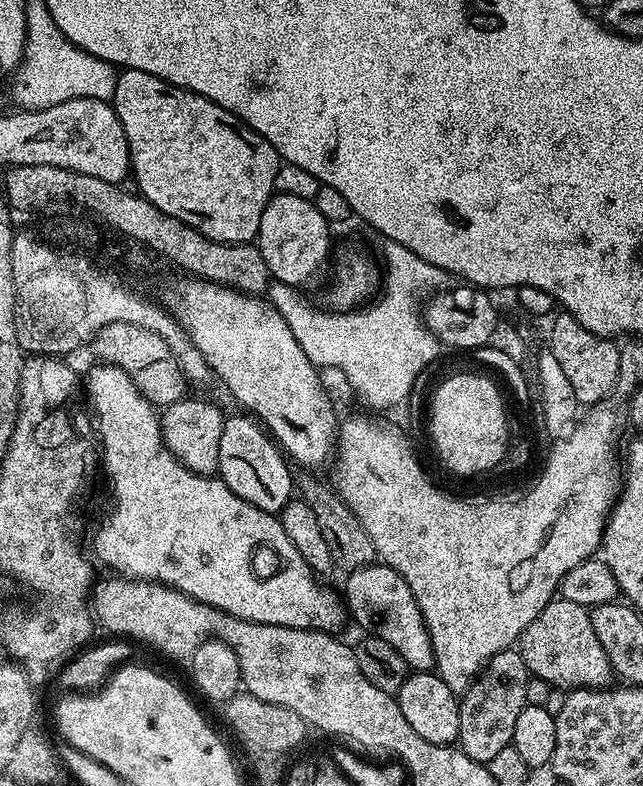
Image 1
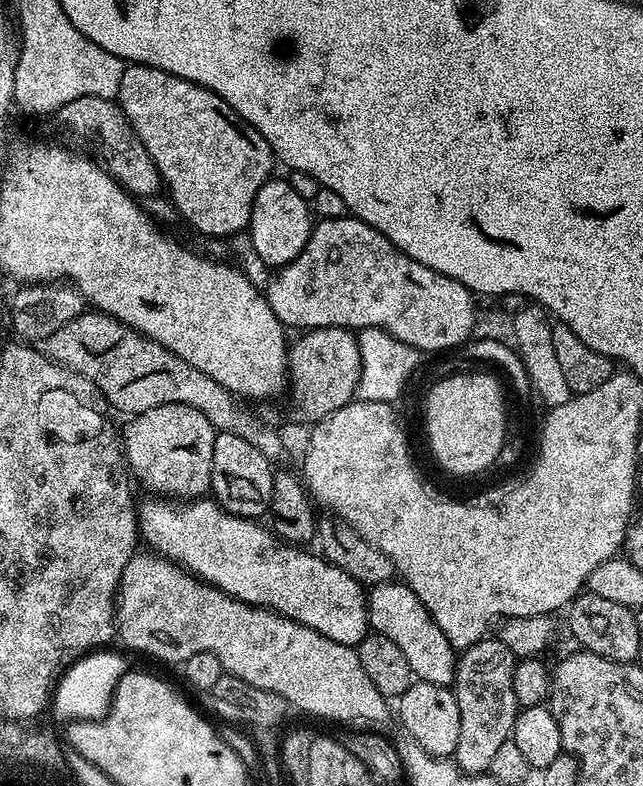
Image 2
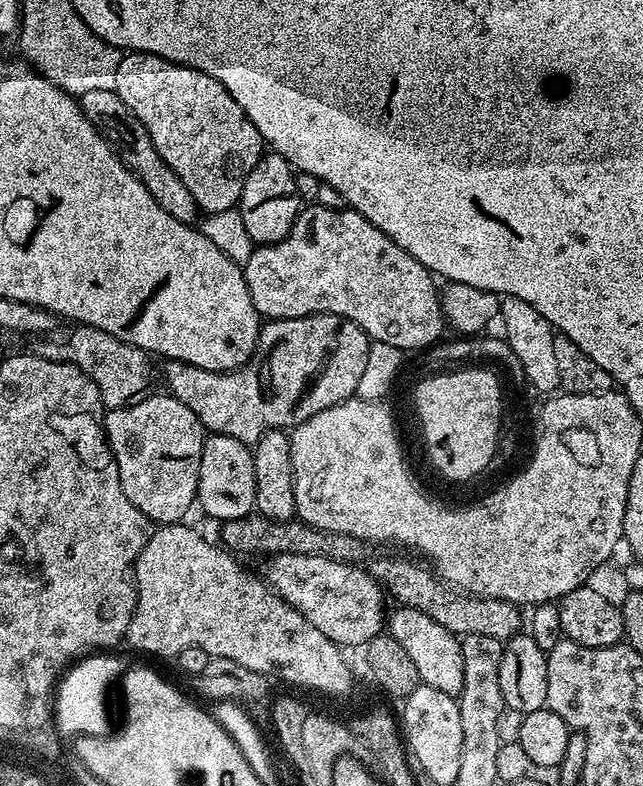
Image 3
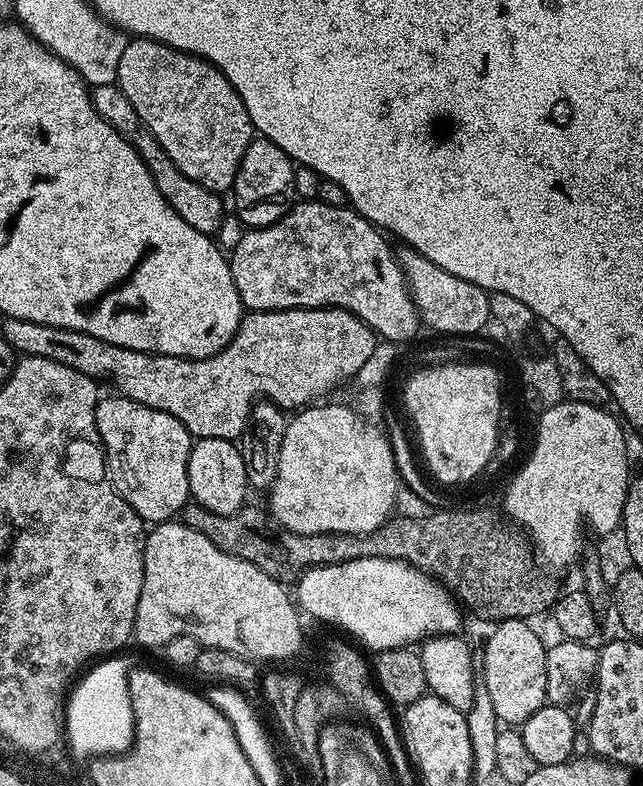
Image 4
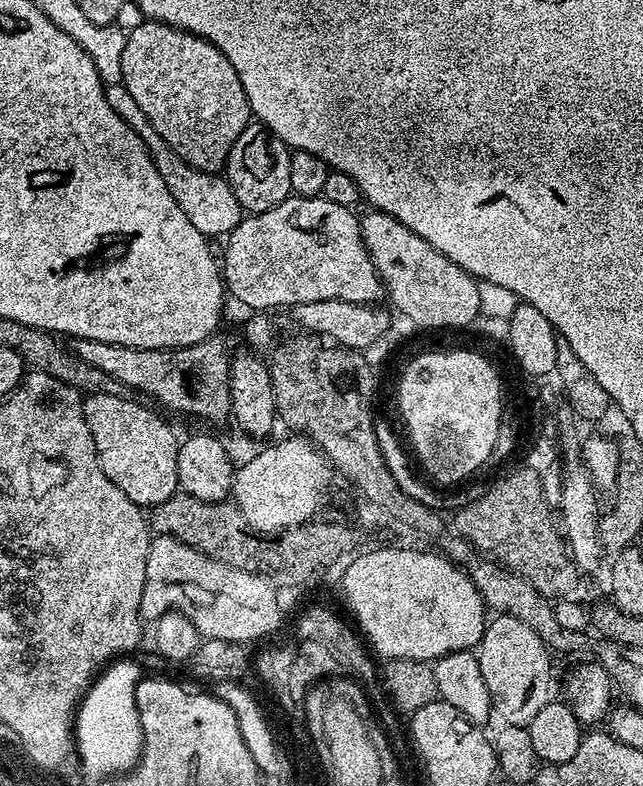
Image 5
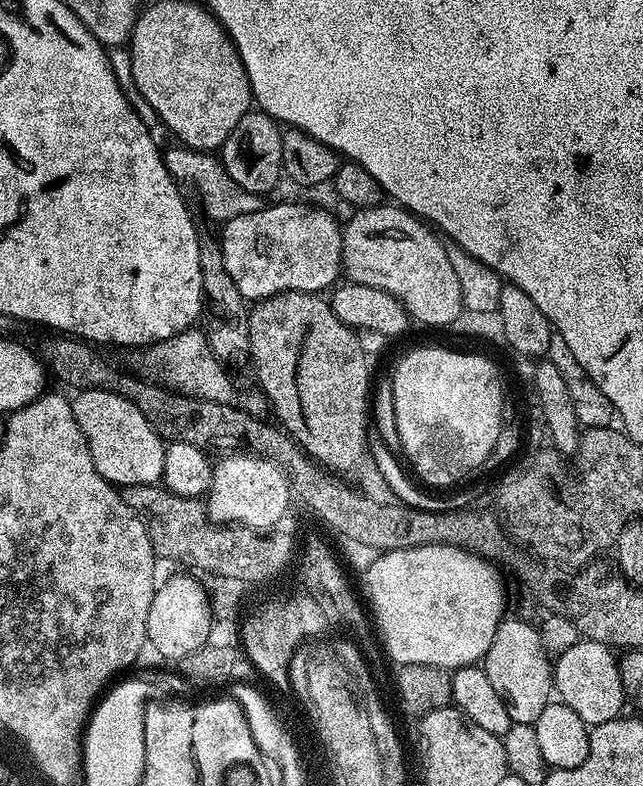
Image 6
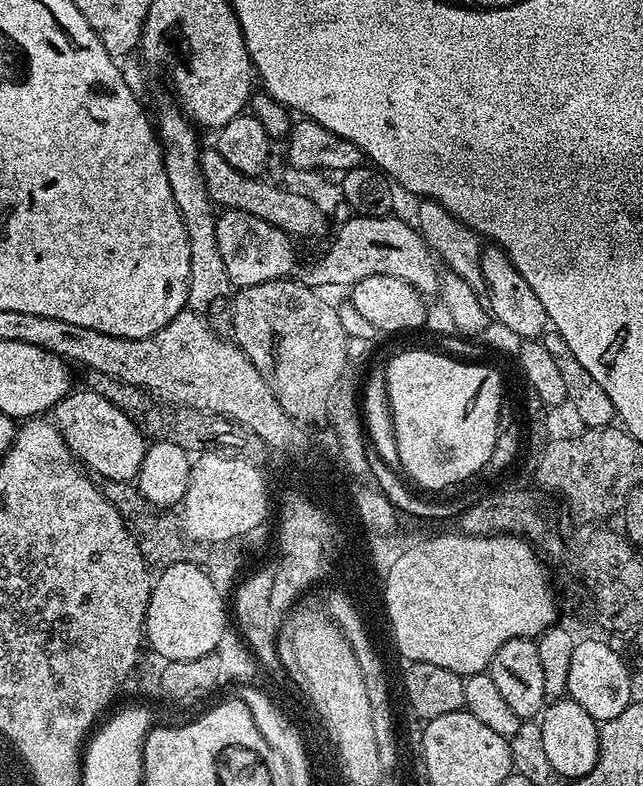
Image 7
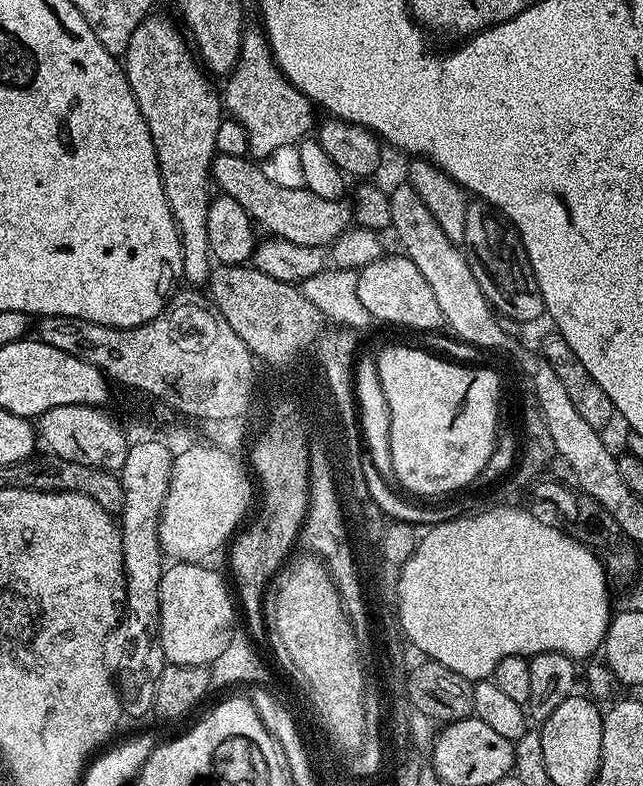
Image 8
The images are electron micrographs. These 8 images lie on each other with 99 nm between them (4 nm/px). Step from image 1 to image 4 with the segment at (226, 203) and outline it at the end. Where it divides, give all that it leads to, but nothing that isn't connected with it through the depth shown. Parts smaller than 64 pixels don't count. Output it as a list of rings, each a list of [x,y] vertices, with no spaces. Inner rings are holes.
[[[132,38],[129,39],[126,50],[122,50],[116,83],[122,94],[130,98],[130,106],[134,106],[140,123],[152,131],[162,150],[166,150],[174,166],[178,166],[178,170],[182,170],[186,178],[206,186],[212,192],[224,194],[231,189],[238,174],[242,154],[246,154],[254,138],[254,129],[242,98],[219,68],[200,56],[171,48],[157,40]]]

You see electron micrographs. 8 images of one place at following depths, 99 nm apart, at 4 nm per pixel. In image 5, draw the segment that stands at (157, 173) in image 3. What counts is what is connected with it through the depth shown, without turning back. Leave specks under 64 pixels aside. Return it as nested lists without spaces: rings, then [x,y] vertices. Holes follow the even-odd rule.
[[[123,82],[107,85],[104,97],[106,102],[110,102],[110,110],[114,110],[114,114],[121,116],[126,122],[126,126],[130,126],[130,130],[134,130],[138,134],[138,138],[142,138],[158,174],[162,174],[162,182],[166,182],[166,190],[170,190],[170,194],[174,194],[174,202],[178,202],[178,206],[182,206],[182,214],[186,214],[186,218],[190,218],[190,223],[201,234],[209,238],[215,238],[215,236],[224,238],[240,225],[246,213],[234,198],[234,190],[223,175],[203,172],[190,166],[182,158],[178,158],[178,154],[174,154],[174,150],[170,150],[166,146],[162,134],[158,134],[158,130],[154,130],[150,126],[150,118],[146,118],[146,114],[142,114],[142,110],[138,110],[134,97],[130,94],[130,90],[126,90]]]

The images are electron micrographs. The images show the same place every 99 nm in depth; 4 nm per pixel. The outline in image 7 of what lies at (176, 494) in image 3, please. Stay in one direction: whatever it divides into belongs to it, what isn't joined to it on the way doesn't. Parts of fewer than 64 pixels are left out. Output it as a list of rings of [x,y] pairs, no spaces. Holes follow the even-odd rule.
[[[89,390],[69,391],[50,416],[73,456],[89,473],[105,480],[135,481],[140,474],[146,437],[118,406]],[[97,472],[97,473],[96,473]]]

